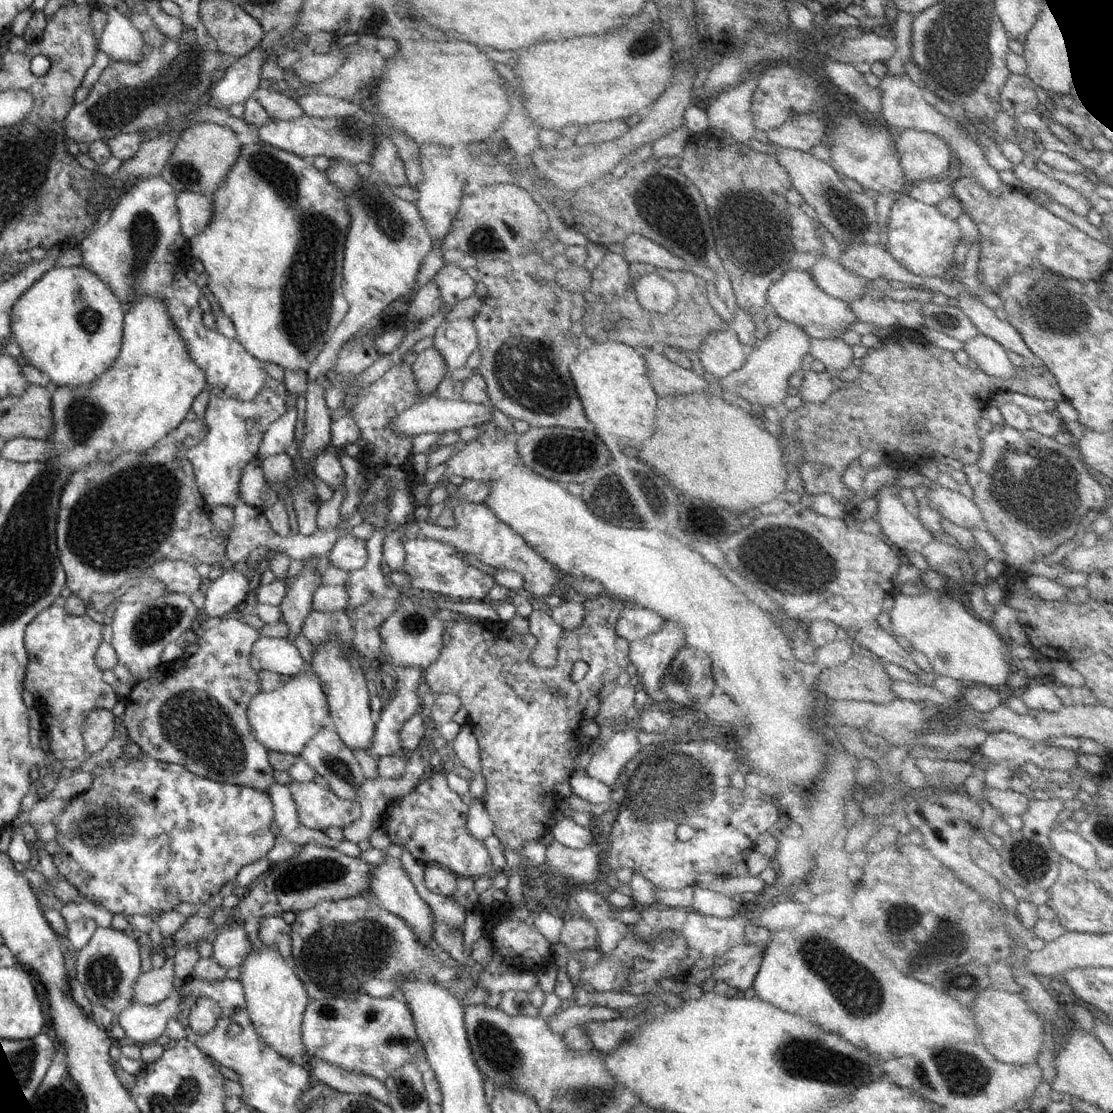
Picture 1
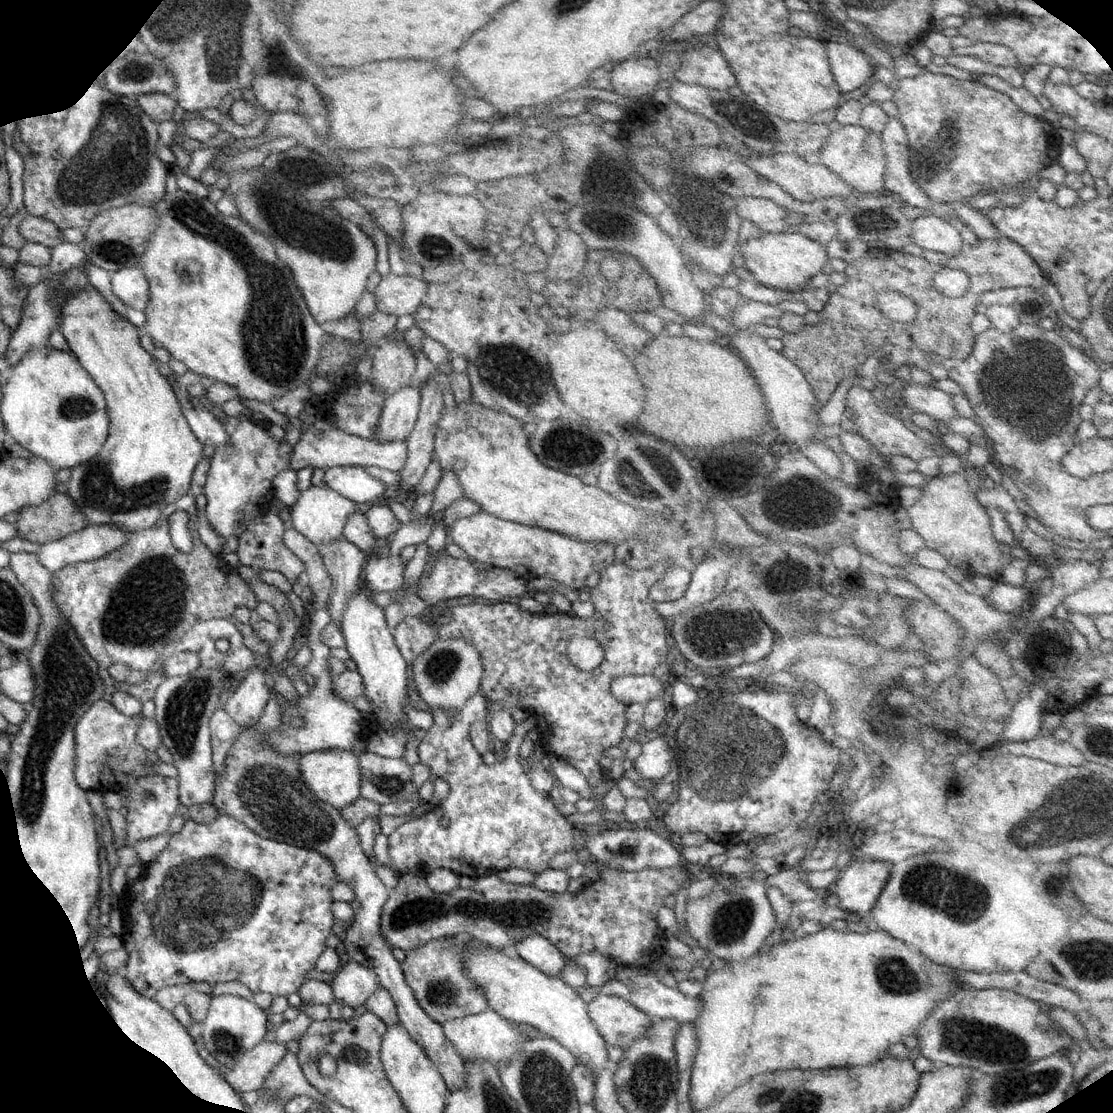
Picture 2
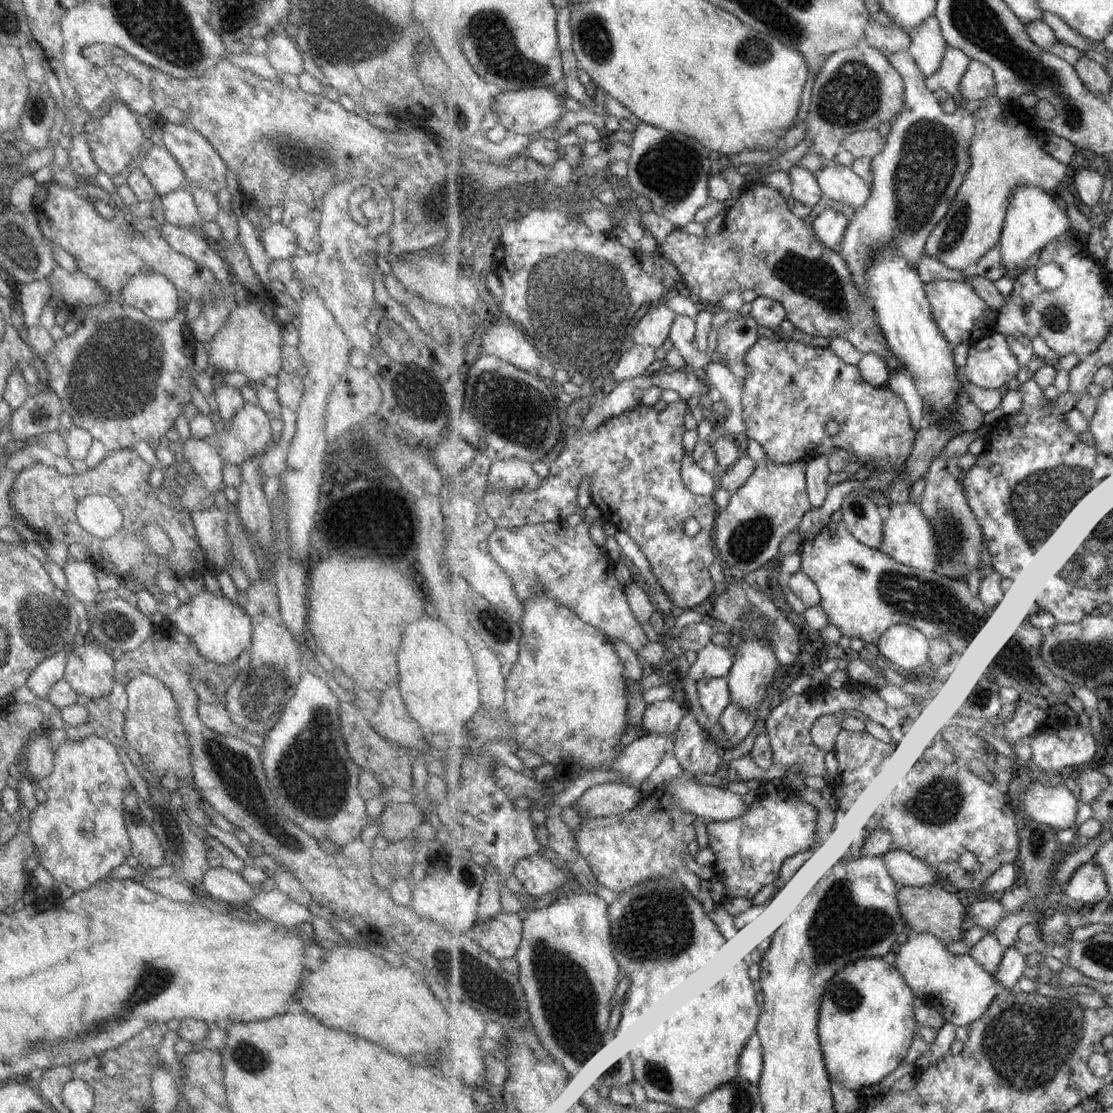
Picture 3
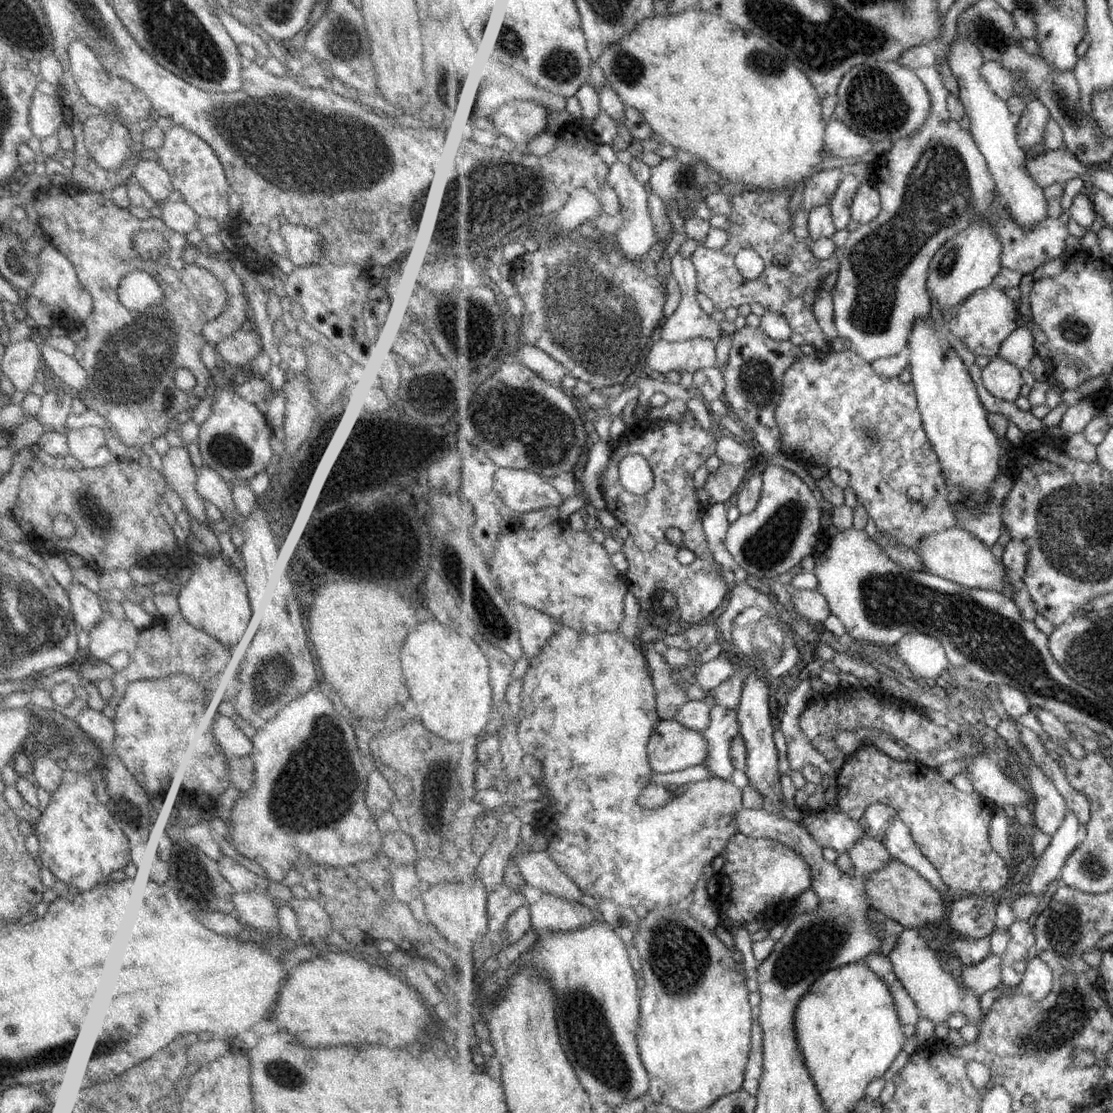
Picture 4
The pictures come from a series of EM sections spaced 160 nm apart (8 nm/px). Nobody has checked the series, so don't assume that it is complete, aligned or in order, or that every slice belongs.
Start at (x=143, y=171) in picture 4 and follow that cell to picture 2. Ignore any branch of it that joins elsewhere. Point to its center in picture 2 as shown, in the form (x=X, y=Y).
(x=1106, y=595)

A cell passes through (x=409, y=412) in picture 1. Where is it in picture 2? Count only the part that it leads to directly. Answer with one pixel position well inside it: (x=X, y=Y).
(x=330, y=448)

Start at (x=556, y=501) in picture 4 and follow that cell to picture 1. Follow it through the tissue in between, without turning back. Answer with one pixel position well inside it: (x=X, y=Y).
(x=633, y=623)

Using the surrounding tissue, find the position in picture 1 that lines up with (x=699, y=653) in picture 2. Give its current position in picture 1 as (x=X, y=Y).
(x=649, y=688)

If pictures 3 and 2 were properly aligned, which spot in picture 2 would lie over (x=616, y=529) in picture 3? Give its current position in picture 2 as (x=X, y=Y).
(x=548, y=605)

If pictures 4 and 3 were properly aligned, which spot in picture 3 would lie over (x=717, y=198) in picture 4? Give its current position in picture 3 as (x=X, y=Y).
(x=701, y=187)

